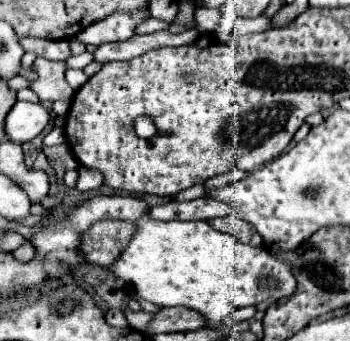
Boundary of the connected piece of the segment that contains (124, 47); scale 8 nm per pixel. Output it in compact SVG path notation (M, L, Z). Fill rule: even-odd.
M168 30L154 32L154 34L146 34L146 36L136 36L136 38L126 40L126 42L100 44L94 52L94 58L102 64L112 62L112 60L128 60L128 58L136 58L136 56L140 56L140 54L152 50L152 48L192 44L198 36L200 36L198 30L186 30L186 32L180 32L180 34L170 34Z

